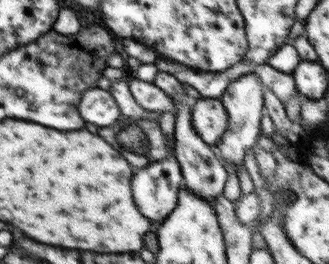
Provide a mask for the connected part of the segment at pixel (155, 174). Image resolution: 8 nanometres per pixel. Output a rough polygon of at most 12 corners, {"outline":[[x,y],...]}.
{"outline":[[160,113],[167,157],[133,175],[137,209],[164,220],[183,183],[174,152],[176,116]]}

